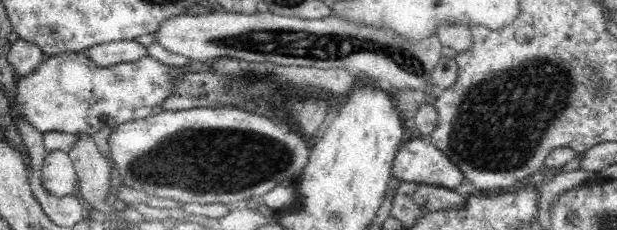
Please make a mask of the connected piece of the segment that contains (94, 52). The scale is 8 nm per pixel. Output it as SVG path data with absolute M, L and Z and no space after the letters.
M135 40L112 41L108 44L92 45L77 53L84 53L97 66L113 66L118 62L133 62L146 57L146 47Z

